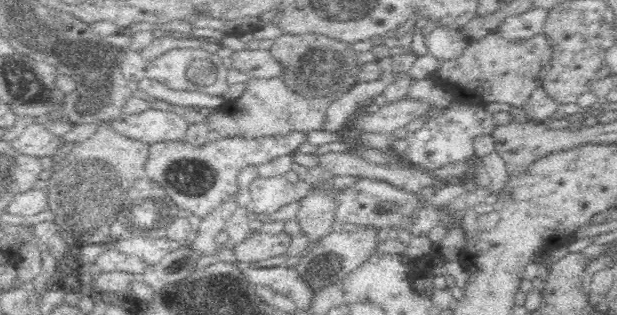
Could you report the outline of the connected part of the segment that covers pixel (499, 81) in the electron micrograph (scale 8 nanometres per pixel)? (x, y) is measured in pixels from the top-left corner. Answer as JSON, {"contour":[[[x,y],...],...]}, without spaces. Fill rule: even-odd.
{"contour":[[[490,33],[478,42],[466,42],[464,53],[454,59],[440,60],[441,67],[436,70],[442,79],[469,90],[469,93],[484,96],[486,103],[508,103],[522,108],[532,92],[543,83],[551,69],[551,42],[540,33],[528,41],[508,41]]]}

